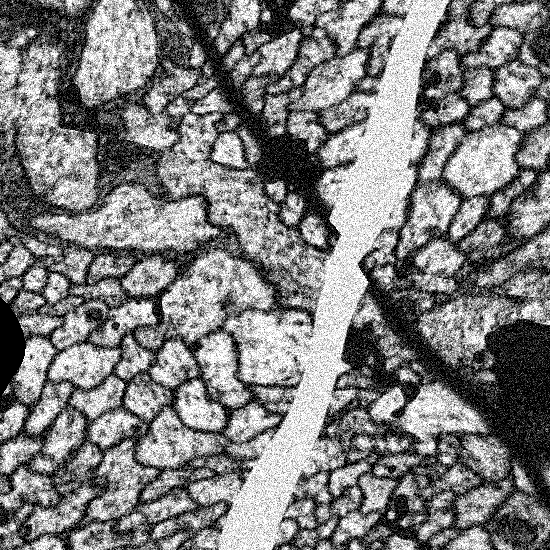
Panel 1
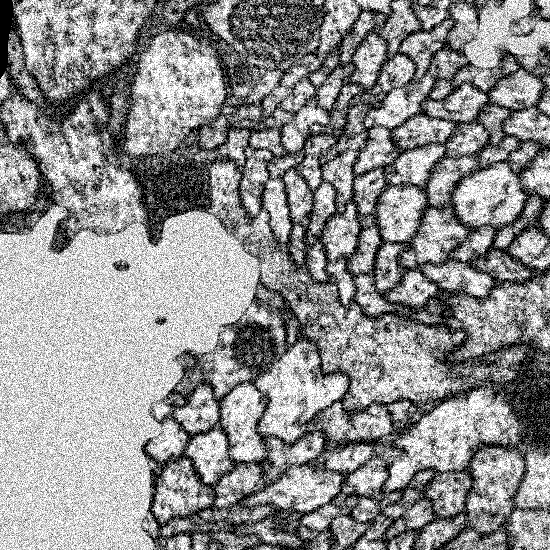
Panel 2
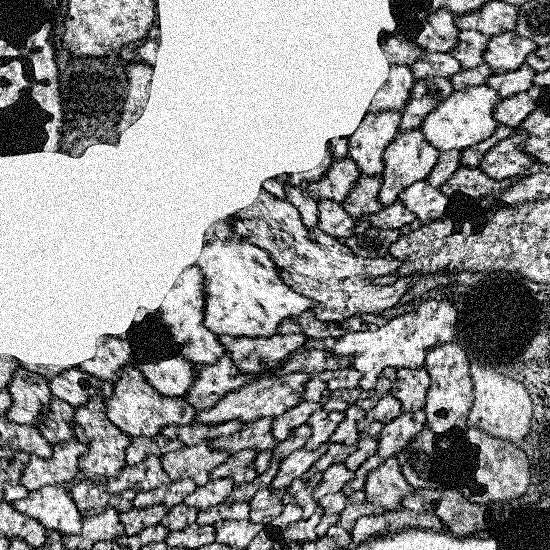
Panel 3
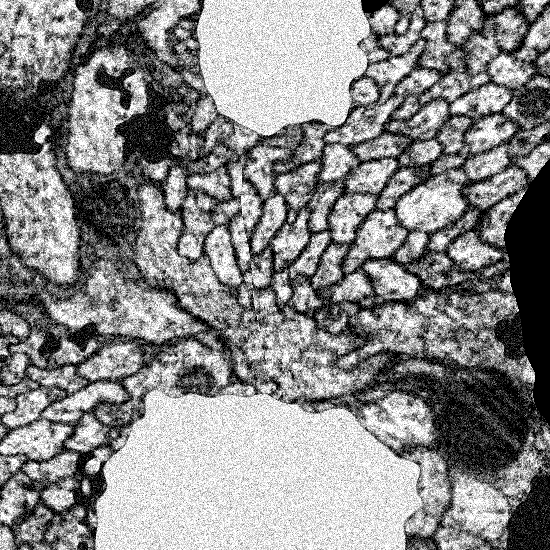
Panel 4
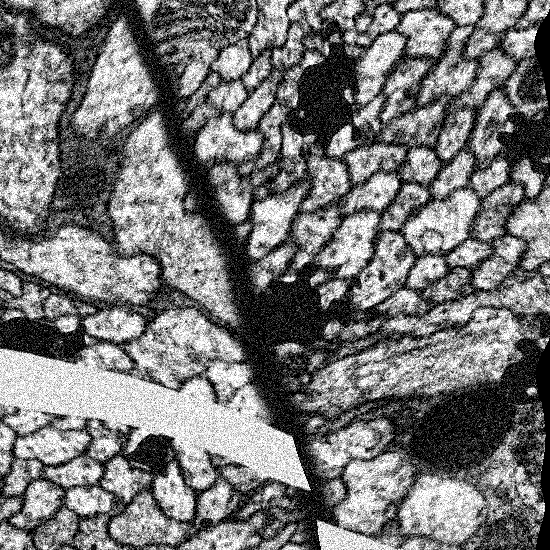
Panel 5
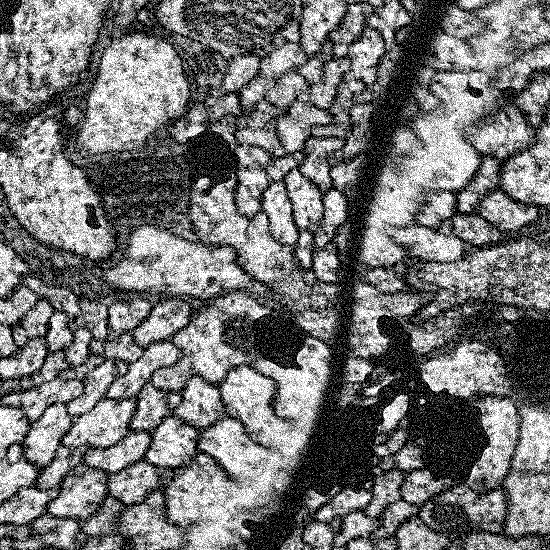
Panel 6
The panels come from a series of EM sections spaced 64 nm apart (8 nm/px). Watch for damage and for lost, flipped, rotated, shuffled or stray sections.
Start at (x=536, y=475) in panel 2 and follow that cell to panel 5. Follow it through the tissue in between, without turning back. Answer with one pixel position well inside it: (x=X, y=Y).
(x=448, y=510)

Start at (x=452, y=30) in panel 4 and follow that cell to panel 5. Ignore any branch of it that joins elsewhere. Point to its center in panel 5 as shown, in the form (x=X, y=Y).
(x=460, y=0)

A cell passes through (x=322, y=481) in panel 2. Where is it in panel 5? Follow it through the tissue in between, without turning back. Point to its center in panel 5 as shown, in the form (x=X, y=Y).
(x=225, y=541)

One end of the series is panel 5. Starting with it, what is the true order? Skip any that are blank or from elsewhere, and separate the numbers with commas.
5, 1, 3, 4, 6, 2

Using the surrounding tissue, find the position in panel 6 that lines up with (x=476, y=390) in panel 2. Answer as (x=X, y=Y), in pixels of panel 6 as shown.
(x=462, y=343)

